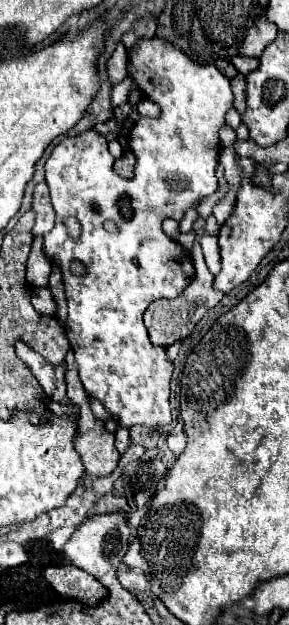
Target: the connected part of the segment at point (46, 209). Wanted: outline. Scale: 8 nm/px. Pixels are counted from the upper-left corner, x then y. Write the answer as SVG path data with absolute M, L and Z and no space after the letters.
M37 184L33 192L33 212L35 212L35 226L33 226L33 236L45 236L53 224L55 224L55 212L49 200L49 188L47 184Z

